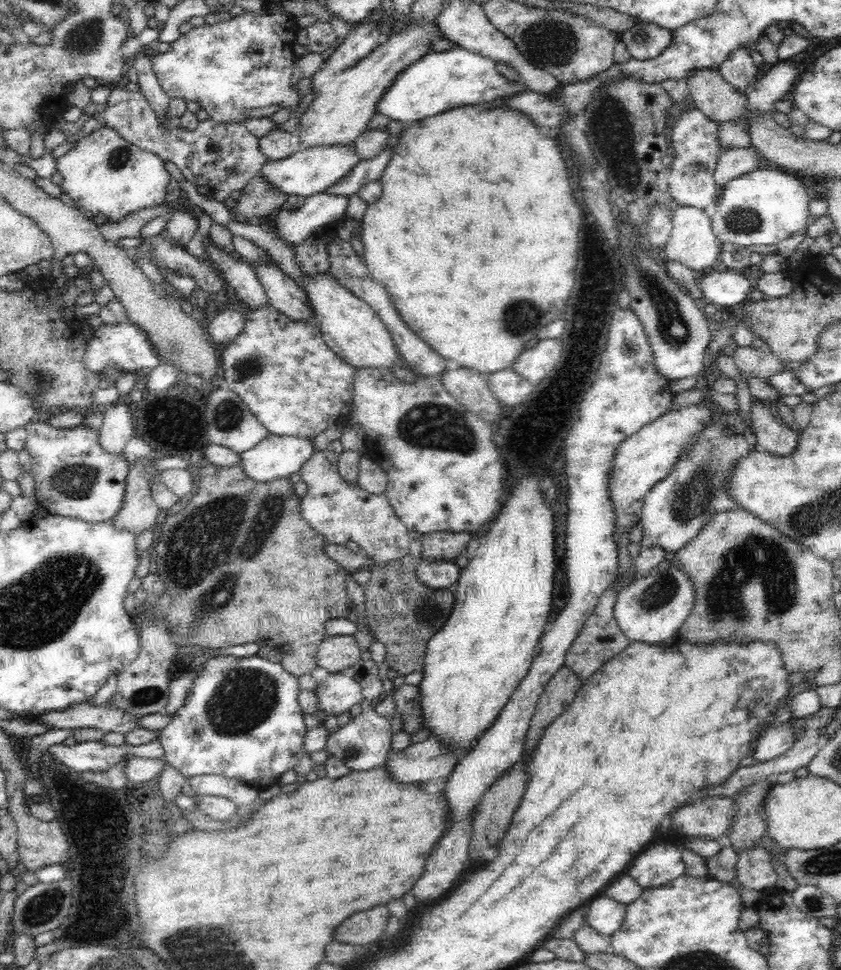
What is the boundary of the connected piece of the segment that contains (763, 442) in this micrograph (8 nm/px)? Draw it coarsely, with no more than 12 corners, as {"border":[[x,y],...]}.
{"border":[[755,400],[749,422],[756,450],[786,456],[798,434],[773,406]]}

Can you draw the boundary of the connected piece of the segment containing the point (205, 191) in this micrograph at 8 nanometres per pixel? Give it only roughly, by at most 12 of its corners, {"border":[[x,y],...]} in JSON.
{"border":[[113,86],[100,117],[224,202],[269,161],[244,123],[160,123],[146,97]]}

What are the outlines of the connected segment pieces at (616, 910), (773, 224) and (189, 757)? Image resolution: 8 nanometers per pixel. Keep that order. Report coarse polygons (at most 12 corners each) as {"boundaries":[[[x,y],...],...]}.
{"boundaries":[[[610,897],[588,902],[585,922],[612,936],[622,926],[627,905]],[[772,166],[724,184],[717,242],[778,244],[805,228],[803,177]],[[210,657],[166,764],[258,790],[306,755],[298,677]]]}

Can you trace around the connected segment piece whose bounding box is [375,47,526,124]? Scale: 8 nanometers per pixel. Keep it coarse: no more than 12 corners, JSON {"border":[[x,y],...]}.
{"border":[[452,47],[395,76],[375,114],[413,123],[526,91]]}

